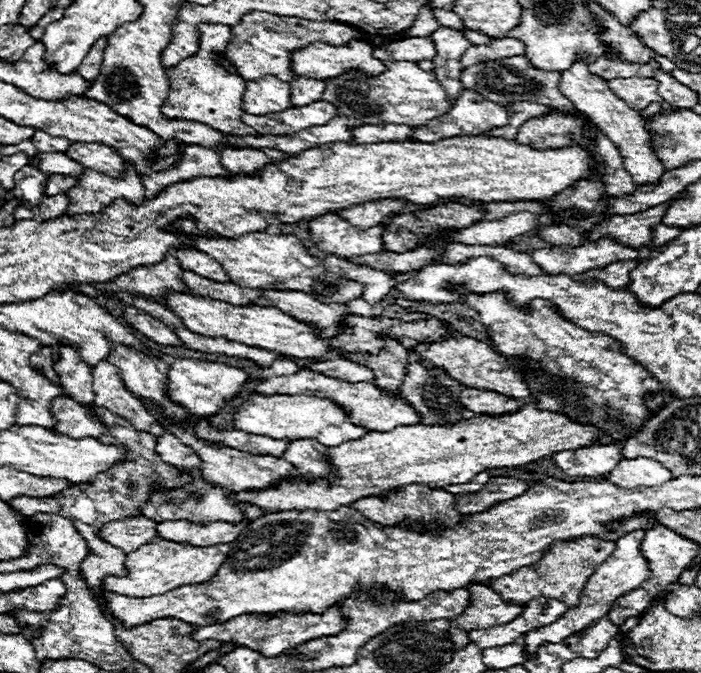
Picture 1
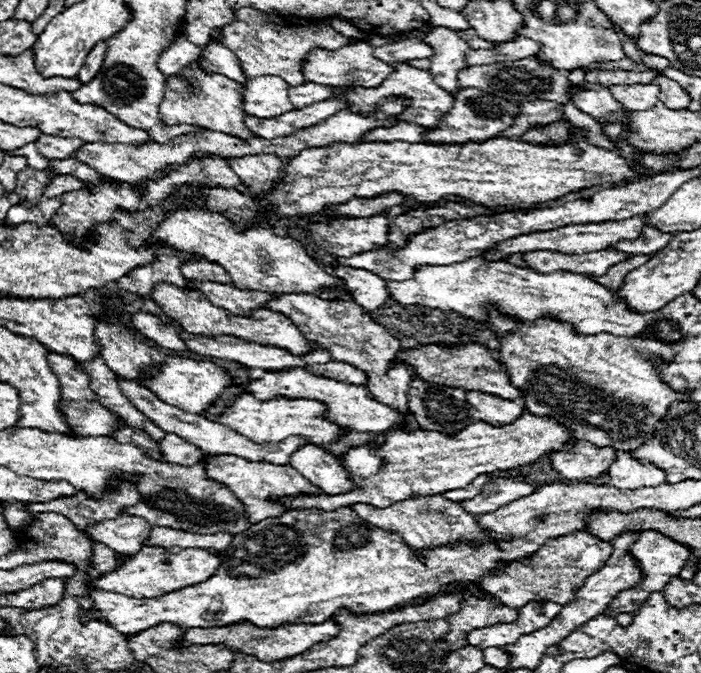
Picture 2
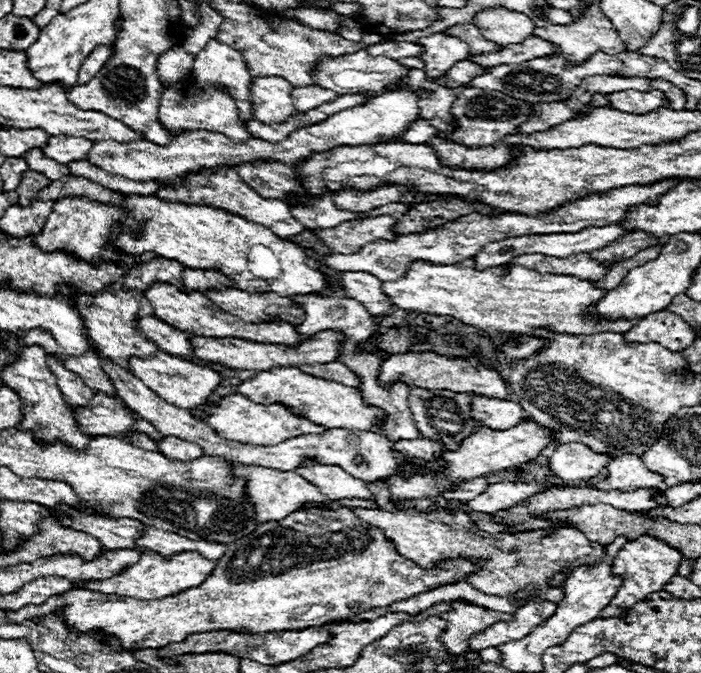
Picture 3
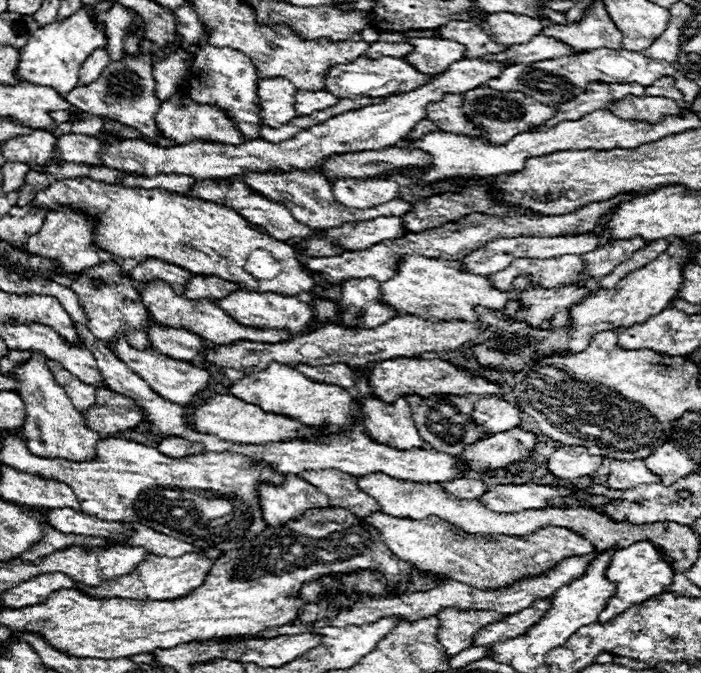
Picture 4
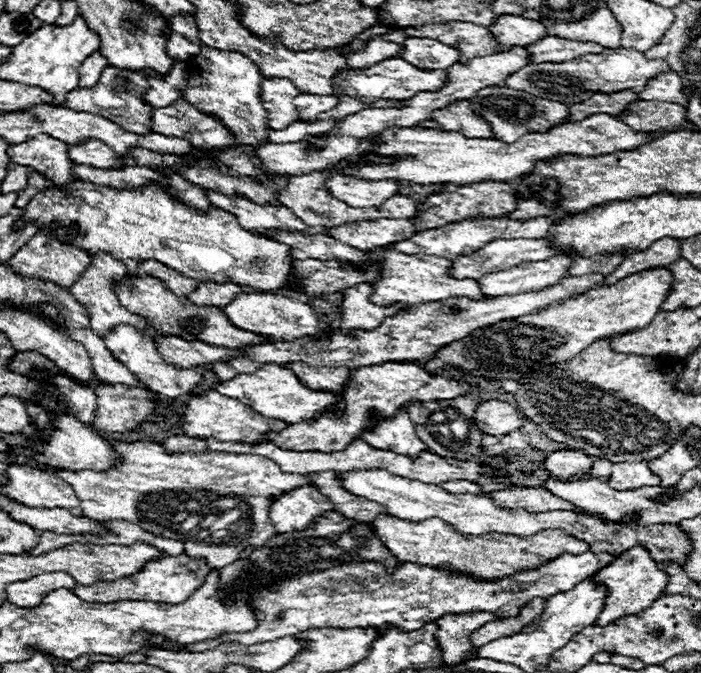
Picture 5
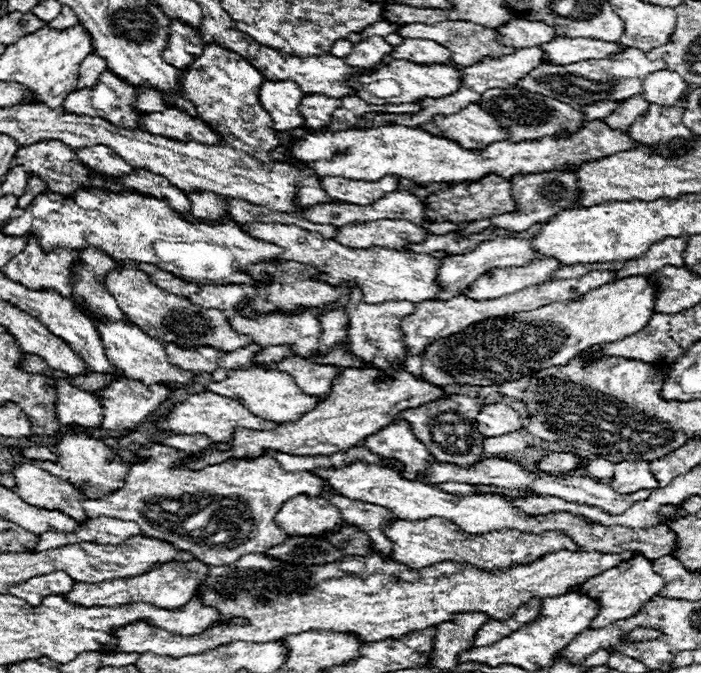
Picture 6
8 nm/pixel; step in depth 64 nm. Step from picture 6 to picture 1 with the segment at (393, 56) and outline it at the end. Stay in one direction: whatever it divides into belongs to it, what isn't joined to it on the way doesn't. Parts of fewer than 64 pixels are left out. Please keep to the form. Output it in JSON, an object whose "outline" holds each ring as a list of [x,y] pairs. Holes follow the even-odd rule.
{"outline":[[[440,26],[438,30],[434,30],[430,34],[430,40],[436,46],[436,56],[432,60],[434,62],[432,72],[436,74],[440,86],[448,92],[448,98],[454,102],[459,95],[456,92],[464,90],[458,80],[460,72],[464,70],[464,66],[460,64],[460,58],[472,44],[464,38],[462,32],[450,30],[446,26]]]}

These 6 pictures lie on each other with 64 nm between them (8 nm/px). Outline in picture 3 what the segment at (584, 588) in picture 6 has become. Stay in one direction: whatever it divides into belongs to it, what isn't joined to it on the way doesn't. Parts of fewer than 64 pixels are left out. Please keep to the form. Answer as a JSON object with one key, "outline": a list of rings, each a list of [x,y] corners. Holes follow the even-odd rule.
{"outline":[[[642,536],[634,542],[628,542],[622,546],[622,550],[616,554],[614,564],[612,564],[612,574],[614,576],[622,576],[624,582],[618,588],[618,594],[610,600],[610,606],[606,606],[606,610],[602,610],[602,618],[616,618],[620,616],[624,610],[630,610],[636,602],[644,600],[648,594],[652,592],[660,592],[670,578],[678,572],[678,564],[682,560],[682,554],[670,546],[666,546],[660,540],[654,540],[650,536]]]}

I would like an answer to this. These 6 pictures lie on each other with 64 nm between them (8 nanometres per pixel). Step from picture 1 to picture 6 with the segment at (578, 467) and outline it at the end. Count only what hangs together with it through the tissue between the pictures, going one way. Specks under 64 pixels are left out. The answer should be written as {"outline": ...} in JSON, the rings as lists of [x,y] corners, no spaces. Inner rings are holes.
{"outline":[[[550,452],[548,456],[542,456],[536,464],[540,472],[546,472],[550,476],[560,476],[576,470],[580,464],[580,458],[570,452]]]}

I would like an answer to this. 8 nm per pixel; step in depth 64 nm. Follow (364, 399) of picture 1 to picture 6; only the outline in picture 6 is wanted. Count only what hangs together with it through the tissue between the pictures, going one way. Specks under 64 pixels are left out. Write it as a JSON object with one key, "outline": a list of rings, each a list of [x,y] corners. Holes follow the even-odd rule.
{"outline":[[[258,368],[234,370],[222,382],[210,382],[206,386],[206,390],[232,398],[232,400],[240,402],[242,406],[246,406],[252,414],[256,414],[264,420],[276,422],[276,424],[300,418],[302,414],[310,412],[316,406],[316,402],[320,402],[320,398],[310,398],[308,394],[302,394],[302,390],[298,390],[296,382],[288,374],[278,374],[278,370],[258,370]]]}

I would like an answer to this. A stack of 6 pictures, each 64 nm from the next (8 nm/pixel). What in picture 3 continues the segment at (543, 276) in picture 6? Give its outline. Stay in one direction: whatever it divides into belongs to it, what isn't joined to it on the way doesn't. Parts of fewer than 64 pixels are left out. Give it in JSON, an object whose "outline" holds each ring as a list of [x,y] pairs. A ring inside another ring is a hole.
{"outline":[[[528,254],[514,258],[512,264],[536,270],[540,274],[564,274],[564,276],[578,276],[582,280],[600,280],[608,268],[594,262],[588,254],[576,254],[570,258],[542,258],[540,254]]]}

